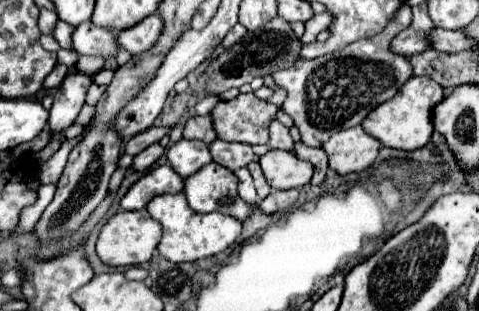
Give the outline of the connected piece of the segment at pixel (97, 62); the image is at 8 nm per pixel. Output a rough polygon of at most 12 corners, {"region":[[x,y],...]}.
{"region":[[79,56],[77,72],[91,74],[92,78],[109,63],[100,56]]}

